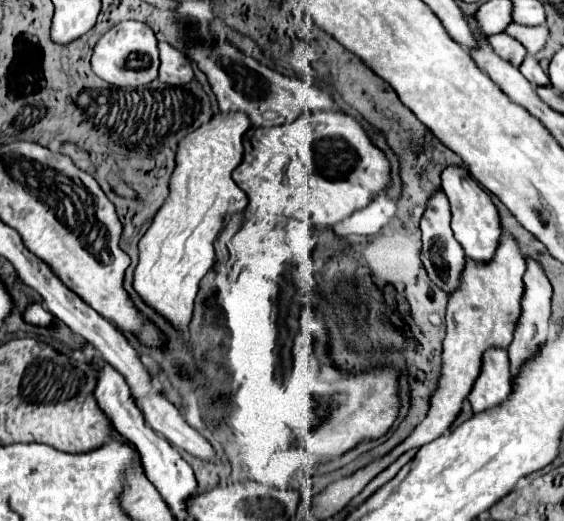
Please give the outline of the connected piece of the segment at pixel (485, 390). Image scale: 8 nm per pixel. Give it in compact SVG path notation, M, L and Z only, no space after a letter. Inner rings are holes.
M490 348L482 358L480 376L468 396L472 410L482 412L486 408L498 406L510 392L510 358L506 348Z

